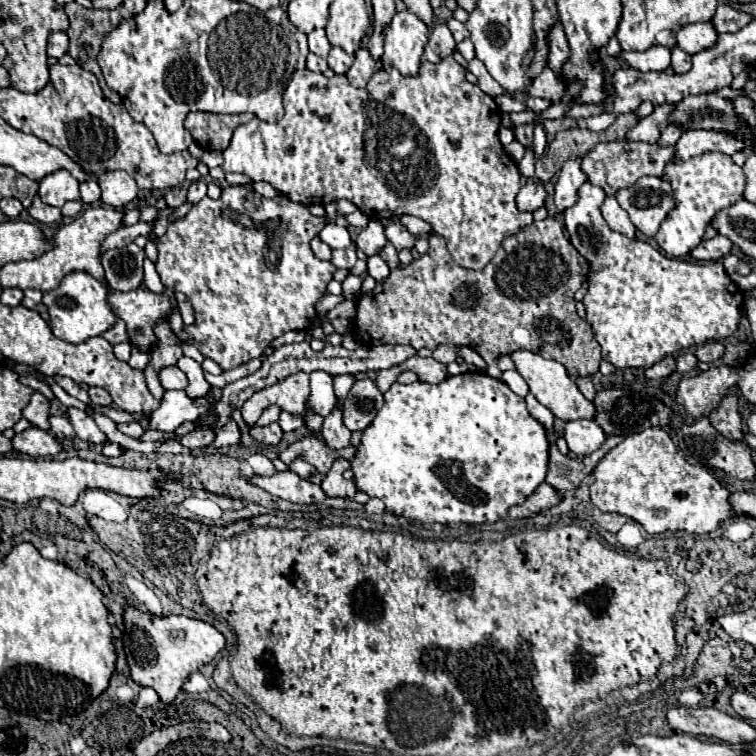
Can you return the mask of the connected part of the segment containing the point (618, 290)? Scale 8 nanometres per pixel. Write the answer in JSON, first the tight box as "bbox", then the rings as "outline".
{"bbox":[564,183,744,369],"outline":[[[584,183],[578,189],[576,205],[564,211],[564,225],[570,235],[572,245],[580,255],[584,255],[590,263],[588,273],[588,293],[584,295],[586,321],[592,325],[596,341],[602,347],[602,359],[610,361],[618,369],[646,369],[652,363],[664,359],[666,355],[674,355],[696,347],[706,341],[718,341],[730,337],[740,323],[744,313],[744,293],[738,285],[734,285],[720,261],[680,261],[668,259],[654,247],[644,241],[628,239],[622,233],[612,231],[602,219],[600,205],[606,199],[606,193],[592,183]]]}

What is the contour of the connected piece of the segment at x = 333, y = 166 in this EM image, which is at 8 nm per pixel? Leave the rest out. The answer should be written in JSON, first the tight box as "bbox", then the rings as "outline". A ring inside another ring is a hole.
{"bbox":[222,55,532,269],"outline":[[[452,55],[440,59],[438,63],[428,63],[424,61],[422,67],[420,67],[420,75],[418,77],[402,77],[396,69],[380,69],[376,71],[368,85],[364,89],[356,89],[348,83],[346,75],[334,75],[334,77],[324,77],[322,73],[312,73],[308,69],[300,69],[292,75],[286,91],[284,91],[284,117],[270,125],[270,123],[264,123],[262,119],[254,117],[252,121],[236,127],[234,135],[232,135],[232,141],[228,145],[228,149],[224,151],[224,165],[222,169],[228,173],[244,173],[248,175],[252,181],[268,181],[280,195],[288,197],[290,201],[294,203],[302,203],[302,205],[314,205],[314,203],[320,203],[320,205],[326,205],[326,203],[332,203],[332,201],[338,201],[338,199],[348,199],[352,201],[364,215],[372,217],[372,219],[384,219],[384,217],[400,217],[400,215],[414,215],[414,217],[420,217],[424,221],[428,221],[432,225],[432,233],[436,235],[442,235],[448,243],[448,251],[452,255],[452,259],[464,267],[464,269],[484,269],[494,253],[498,251],[500,243],[510,237],[510,235],[516,235],[522,227],[530,225],[532,223],[532,213],[520,213],[516,203],[514,203],[514,197],[518,195],[520,187],[522,187],[522,179],[520,179],[520,171],[518,171],[518,165],[514,163],[512,157],[508,157],[504,145],[500,143],[498,139],[498,127],[500,127],[500,109],[496,105],[496,101],[486,95],[478,85],[472,85],[466,81],[464,77],[466,69],[456,63],[456,59]]]}

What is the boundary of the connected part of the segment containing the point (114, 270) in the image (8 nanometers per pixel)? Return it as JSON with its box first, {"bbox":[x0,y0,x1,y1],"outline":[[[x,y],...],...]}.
{"bbox":[102,243,144,291],"outline":[[[130,243],[122,249],[112,249],[102,255],[102,267],[106,271],[108,287],[114,291],[132,291],[142,283],[142,259],[144,249]]]}

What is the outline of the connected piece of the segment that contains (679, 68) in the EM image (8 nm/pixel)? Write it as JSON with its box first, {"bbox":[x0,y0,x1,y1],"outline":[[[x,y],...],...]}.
{"bbox":[670,47,692,73],"outline":[[[674,47],[674,49],[672,49],[672,63],[670,63],[670,67],[672,67],[676,73],[686,73],[686,71],[690,71],[690,67],[692,67],[692,57],[690,57],[688,53],[680,51],[678,47]]]}

